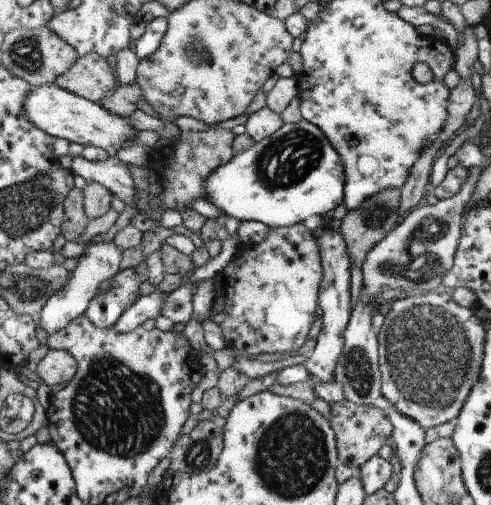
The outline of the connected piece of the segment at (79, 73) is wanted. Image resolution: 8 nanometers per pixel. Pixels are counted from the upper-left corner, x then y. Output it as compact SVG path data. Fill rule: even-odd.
M89 53L78 61L56 83L61 88L99 103L118 86L116 69L100 54Z

